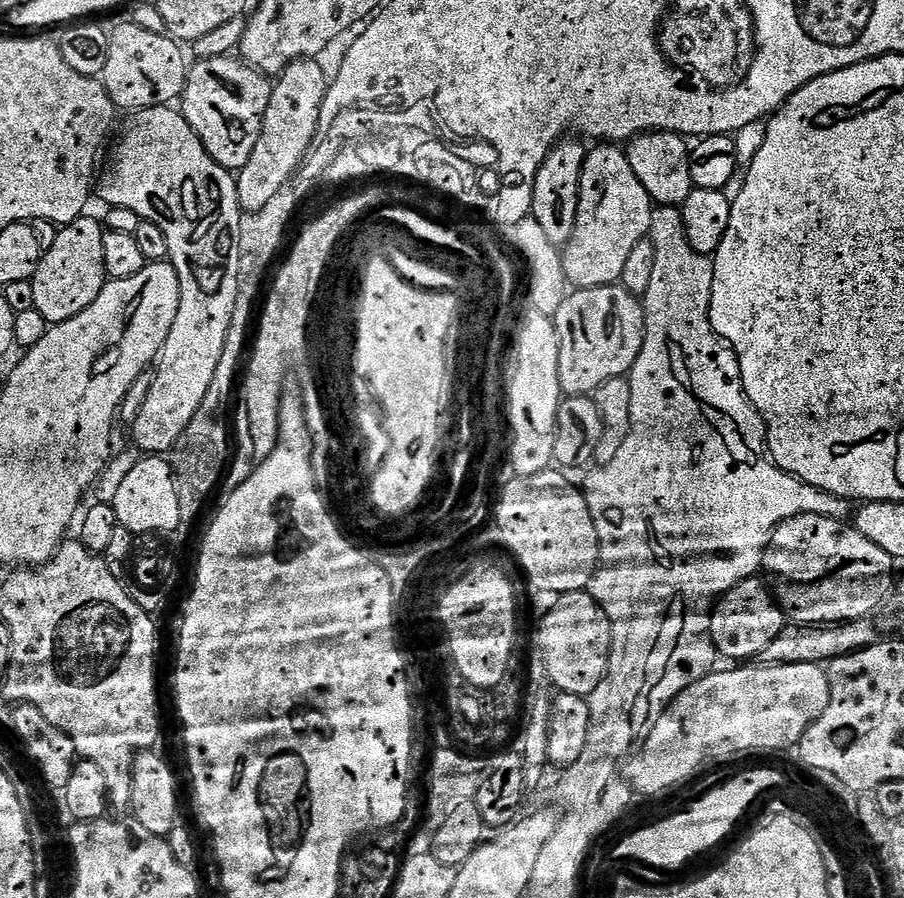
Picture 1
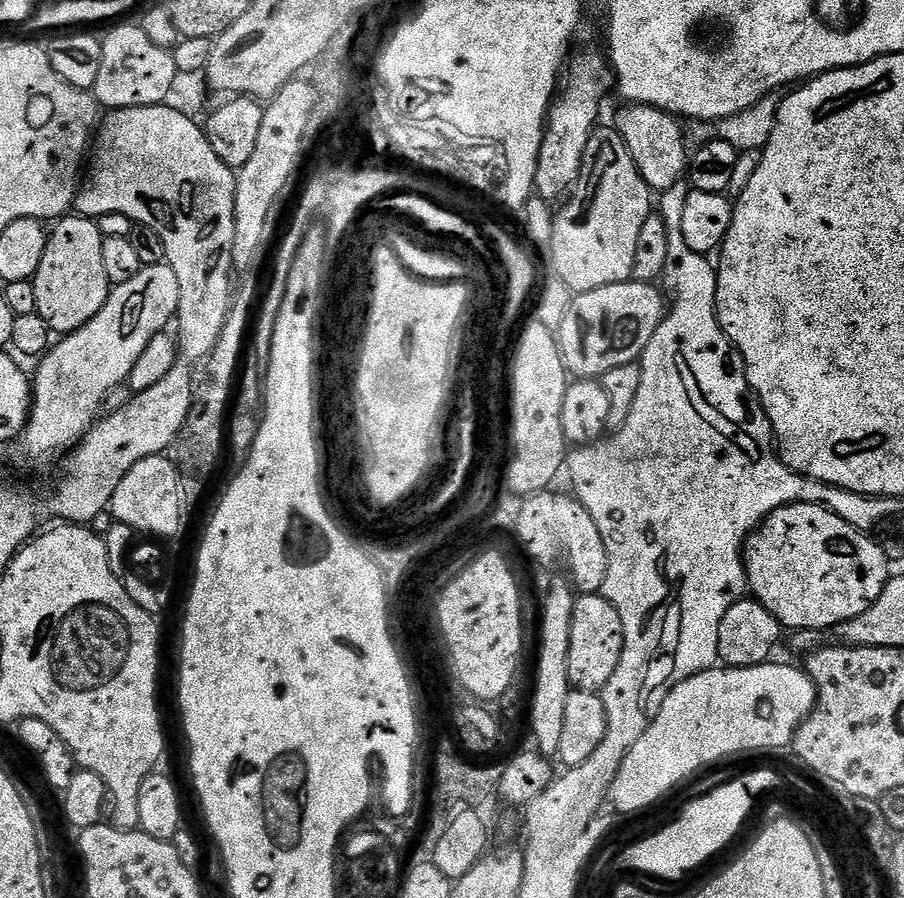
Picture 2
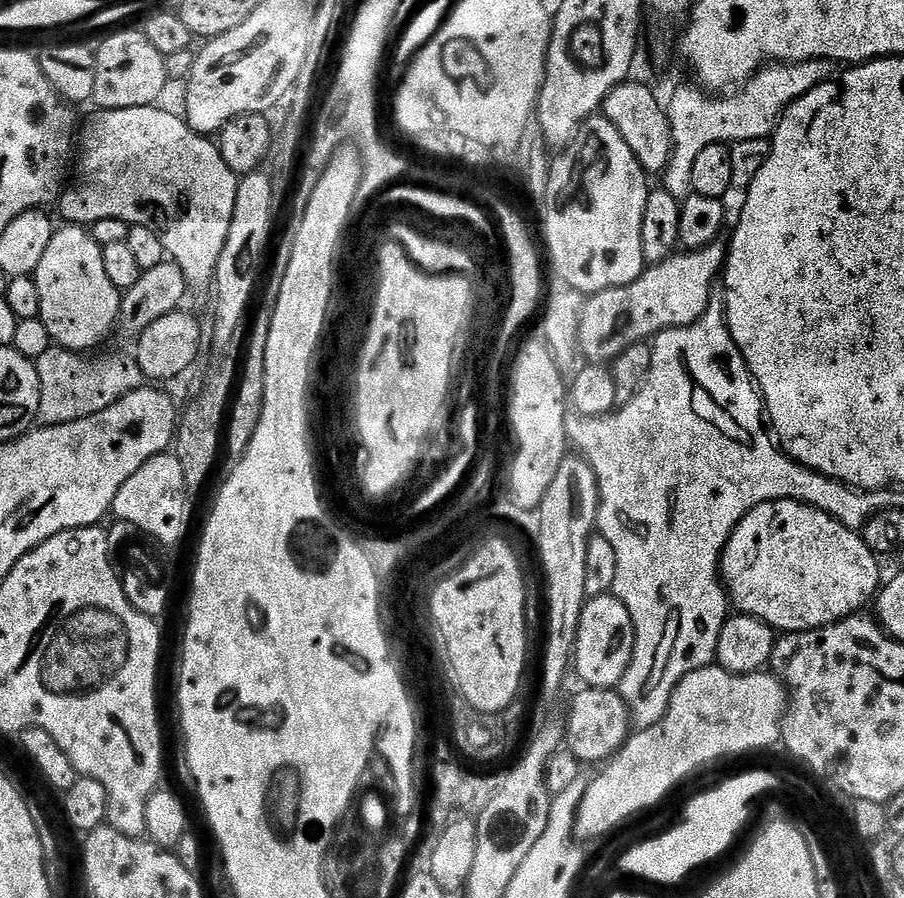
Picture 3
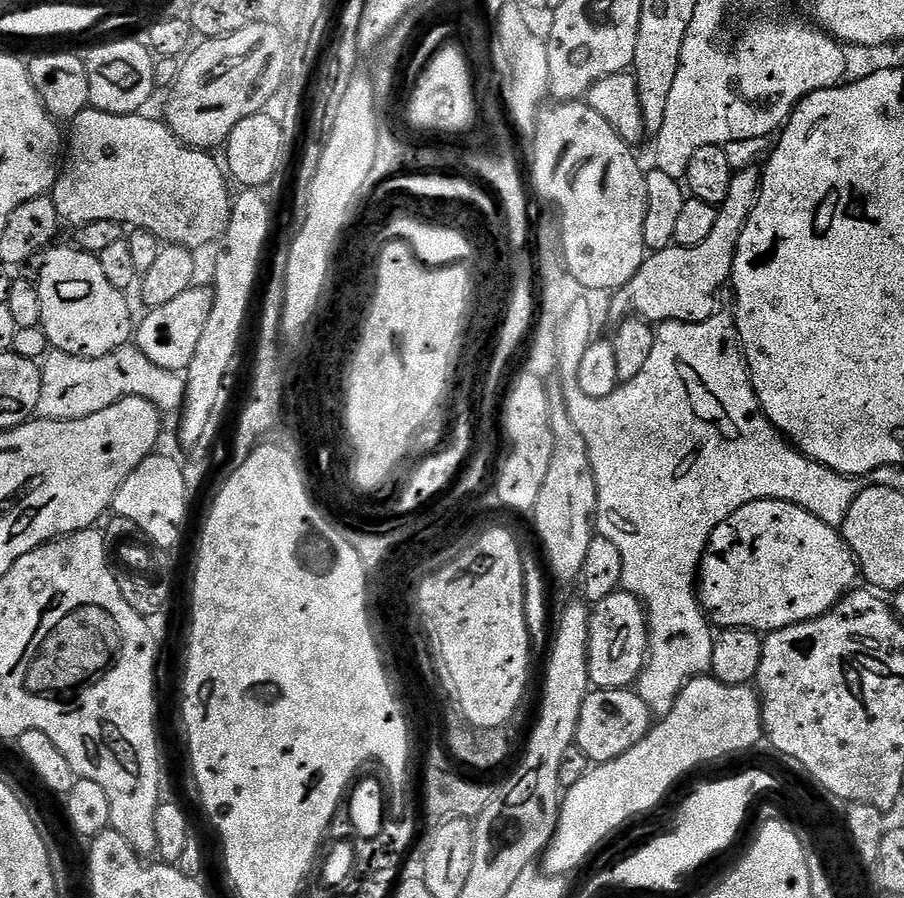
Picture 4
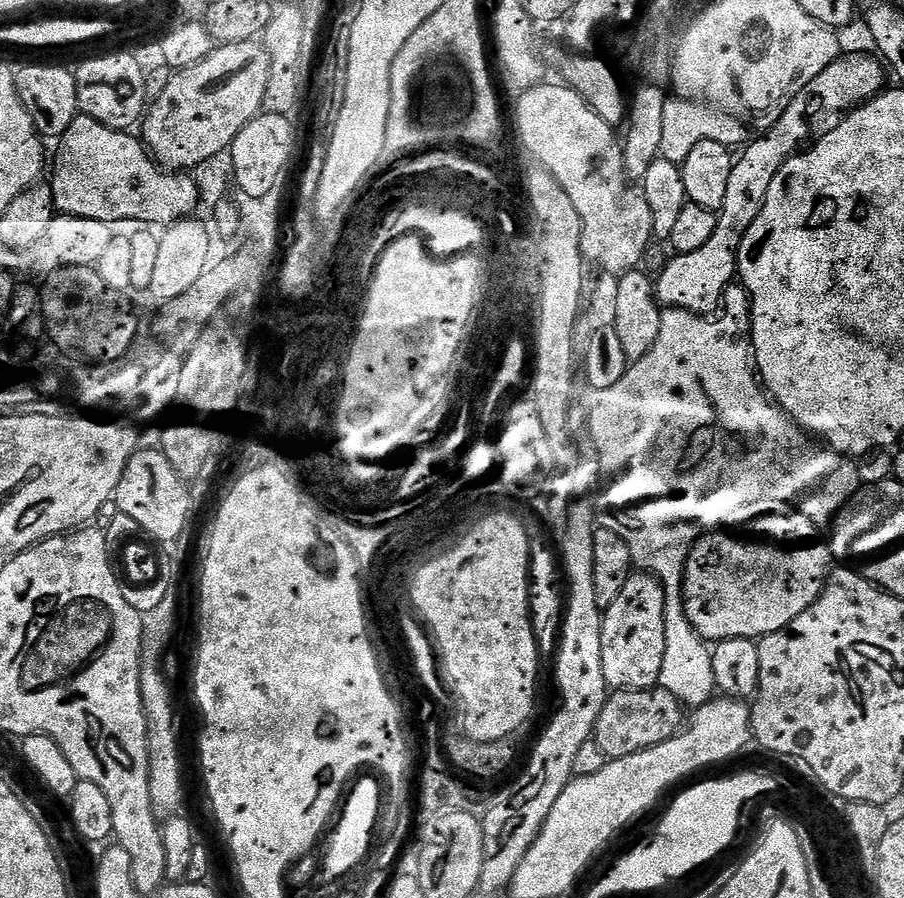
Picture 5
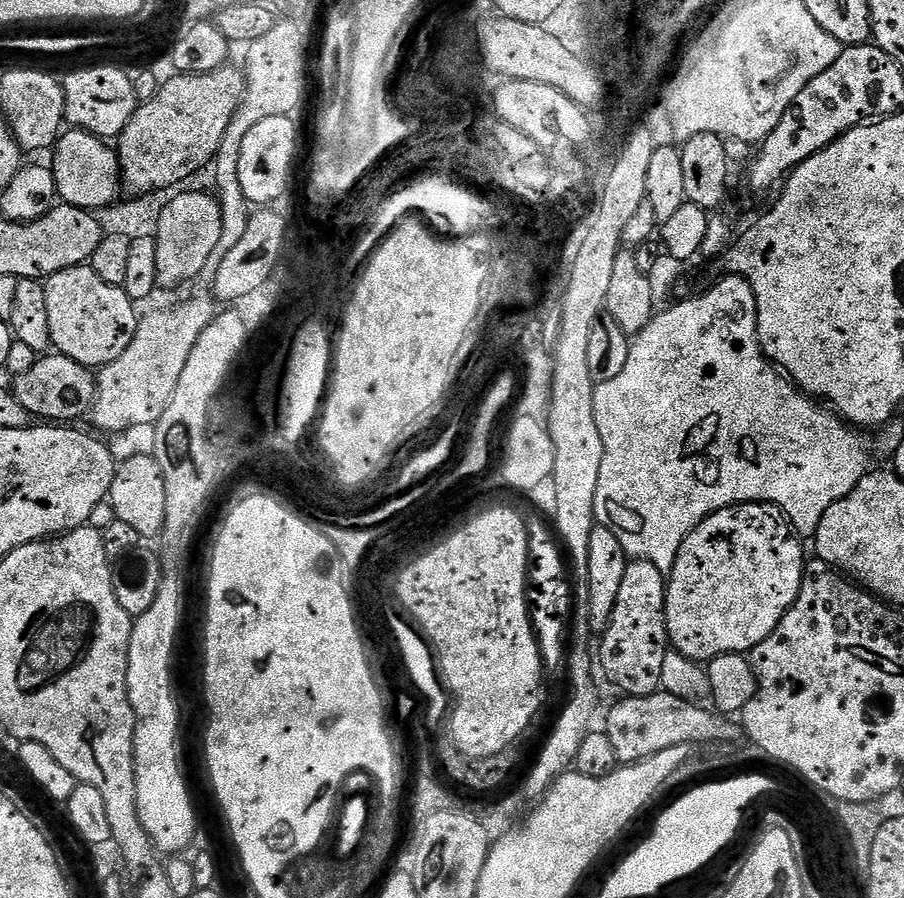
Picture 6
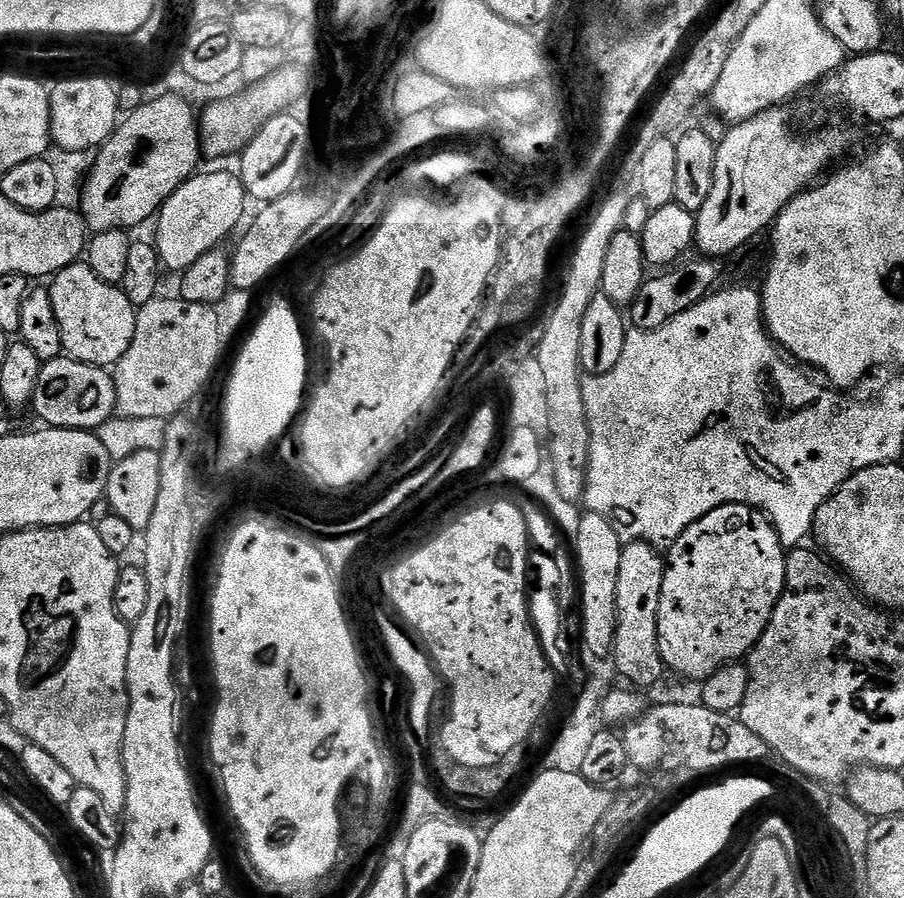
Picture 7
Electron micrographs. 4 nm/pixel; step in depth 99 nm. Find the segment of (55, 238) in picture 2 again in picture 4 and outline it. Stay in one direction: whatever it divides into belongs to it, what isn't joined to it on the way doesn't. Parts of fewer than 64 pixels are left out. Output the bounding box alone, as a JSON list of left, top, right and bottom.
[35,246,134,359]

